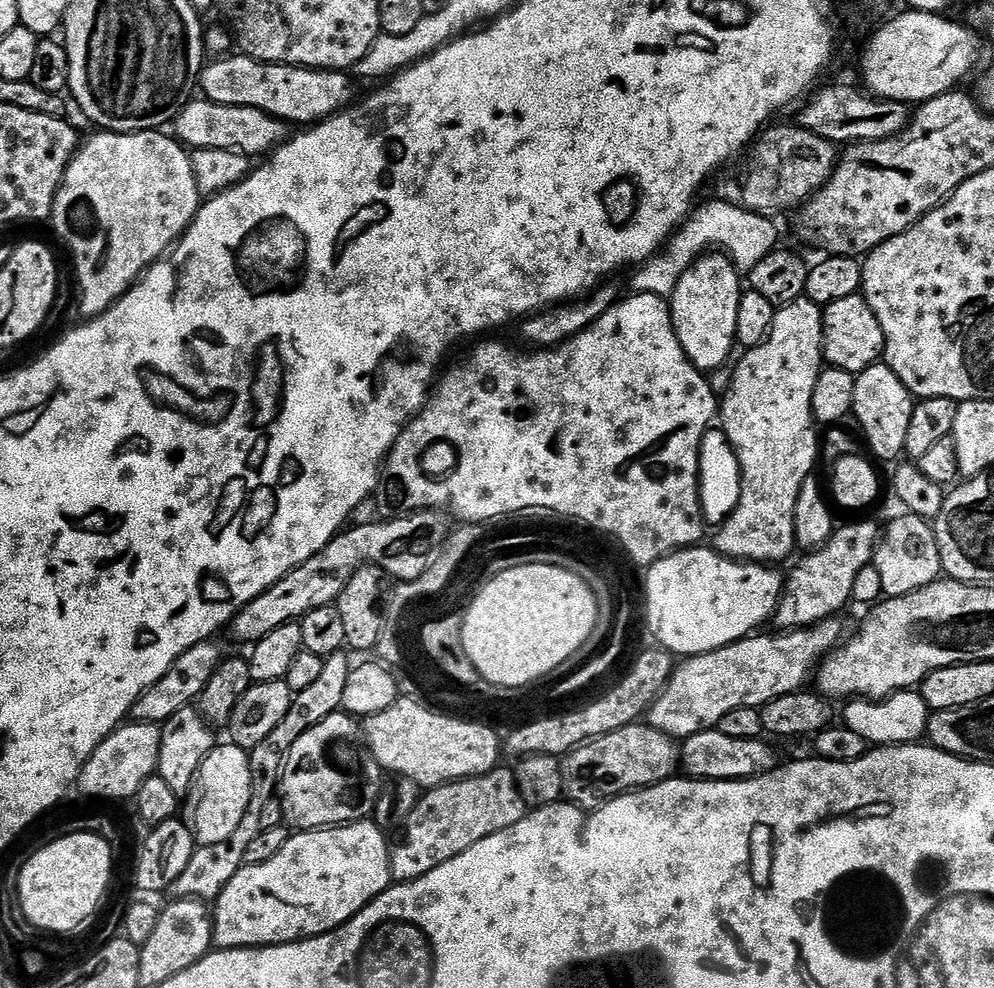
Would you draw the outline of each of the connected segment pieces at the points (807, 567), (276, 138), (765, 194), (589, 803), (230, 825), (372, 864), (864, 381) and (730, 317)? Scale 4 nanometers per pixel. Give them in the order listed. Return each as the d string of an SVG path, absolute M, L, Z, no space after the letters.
M864 520L861 524L837 527L821 548L809 551L805 555L808 557L792 573L787 573L784 594L780 597L774 617L774 624L780 627L777 629L811 628L823 620L833 619L844 607L849 607L858 570L873 563L881 535L881 525L876 525L872 520Z
M207 98L189 100L188 105L176 115L175 128L175 139L189 149L230 150L249 158L267 157L273 148L280 147L290 136L290 128L285 121L262 110L254 110L250 106L222 106Z
M769 127L753 147L752 184L742 186L736 180L724 180L714 192L715 199L776 218L779 217L778 214L788 212L791 208L799 209L831 179L838 165L837 145L814 134L808 128L776 127Z
M647 722L622 726L610 734L581 744L567 757L564 769L564 791L571 803L592 810L625 792L635 792L673 779L681 767L677 741Z
M231 742L217 743L215 748L202 762L198 777L201 788L200 801L196 804L196 813L190 819L194 839L199 846L214 846L226 842L234 830L238 830L246 810L250 810L252 797L252 775L250 774L250 752Z
M353 822L335 828L321 828L319 830L300 830L295 834L289 835L286 846L270 858L270 862L262 862L262 866L250 866L245 864L230 878L230 886L222 890L222 894L214 902L212 912L212 939L215 947L220 950L230 948L262 948L273 944L295 944L297 940L309 940L312 936L321 936L327 932L333 932L336 928L341 928L346 921L354 918L363 908L374 898L378 898L393 883L390 862L388 861L389 841L384 840L385 833L374 822Z
M883 362L872 364L856 376L851 415L854 420L856 416L857 422L860 423L860 428L864 431L864 440L868 443L867 451L877 461L899 461L904 456L913 403L913 394L906 390L906 386L902 386L902 378L898 378L898 374L894 374L894 370L890 370Z
M705 254L697 258L694 266L678 278L678 286L670 297L672 325L678 334L678 342L682 342L686 358L690 358L693 366L705 374L711 374L726 364L731 348L737 343L742 276L735 263L724 256L727 255Z

